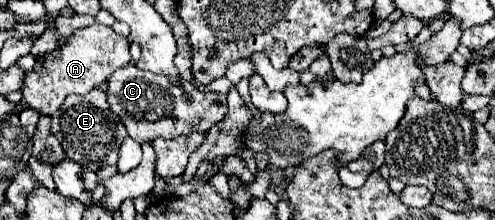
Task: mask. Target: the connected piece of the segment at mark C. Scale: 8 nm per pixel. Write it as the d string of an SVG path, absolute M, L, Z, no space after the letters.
M135 64L119 68L109 76L107 82L109 82L107 102L111 110L119 114L129 136L139 144L151 142L159 136L177 138L193 132L205 134L209 132L211 126L215 126L227 114L225 94L213 94L213 92L201 94L199 90L193 90L193 84L183 82L181 78L179 78L179 84L175 84L171 76L143 72Z

